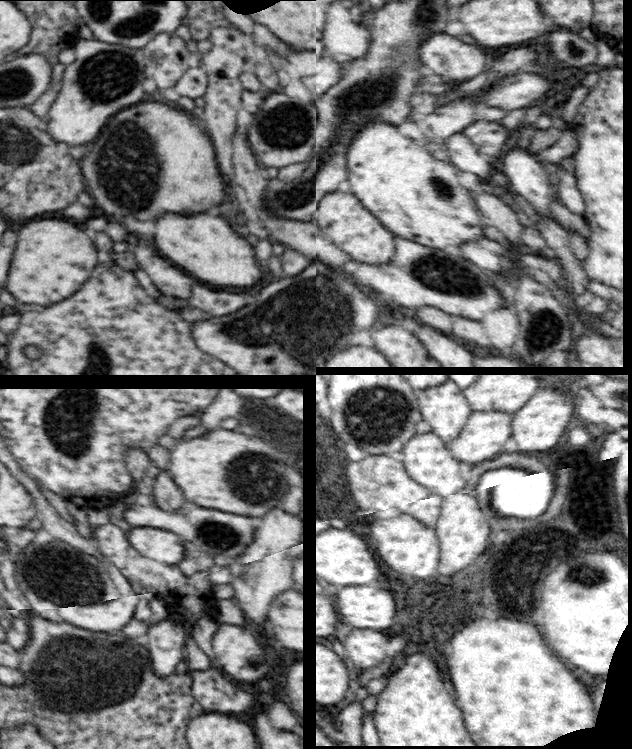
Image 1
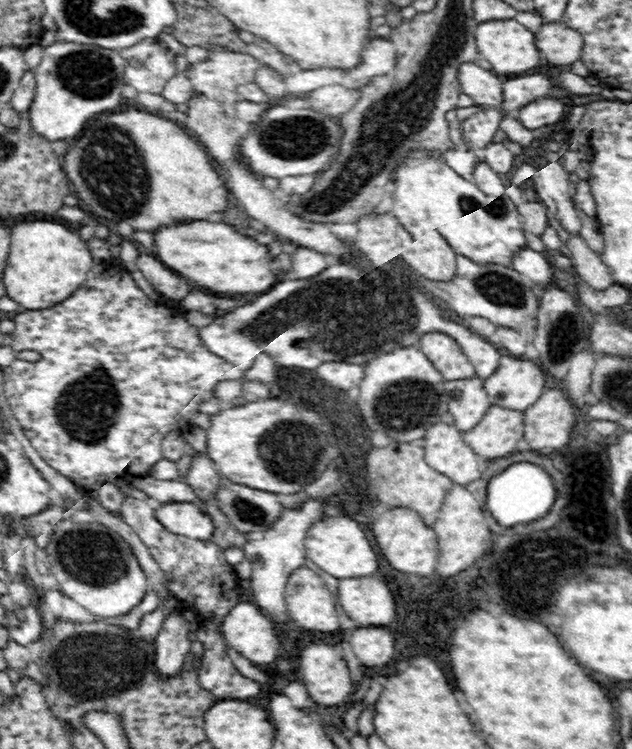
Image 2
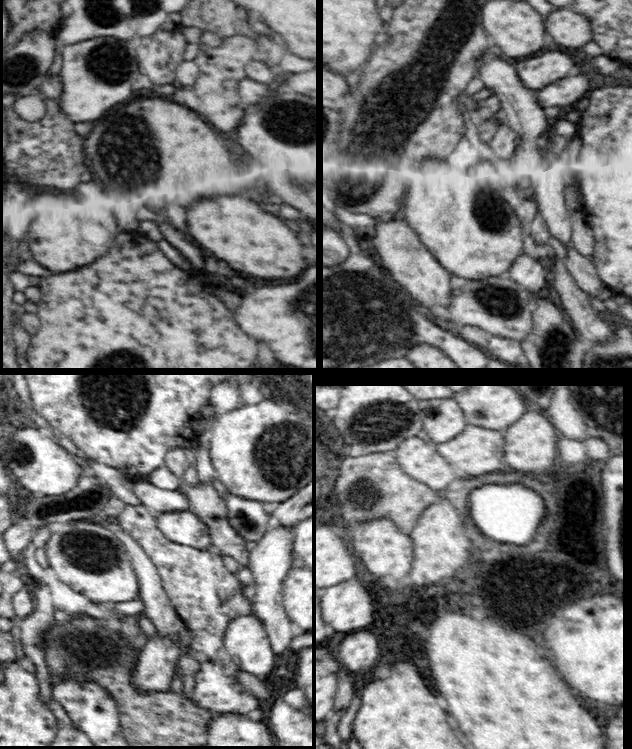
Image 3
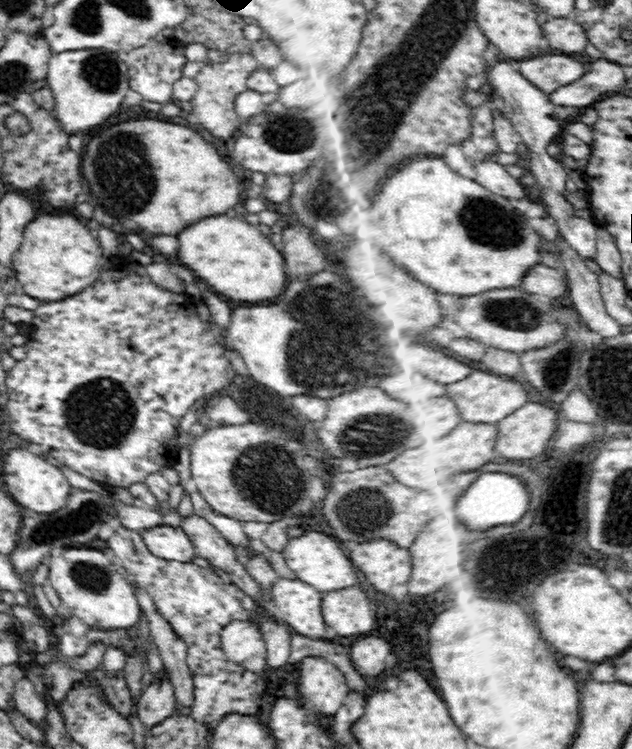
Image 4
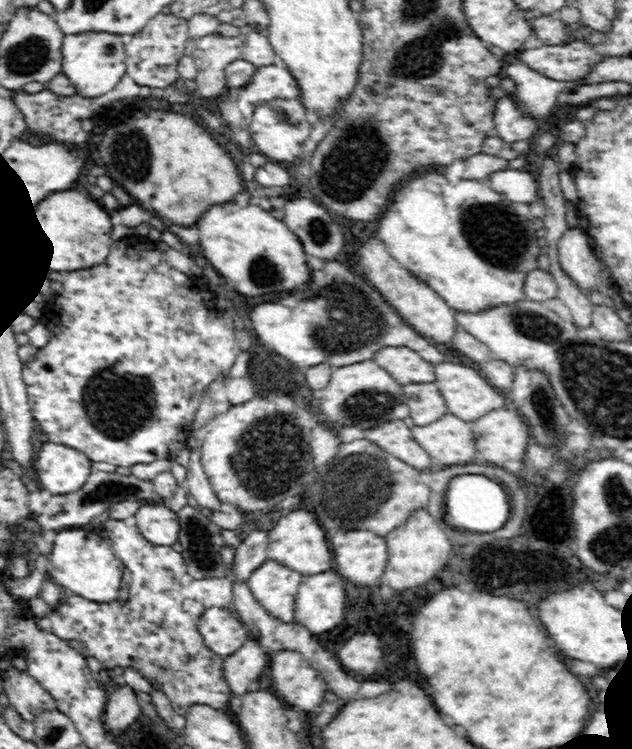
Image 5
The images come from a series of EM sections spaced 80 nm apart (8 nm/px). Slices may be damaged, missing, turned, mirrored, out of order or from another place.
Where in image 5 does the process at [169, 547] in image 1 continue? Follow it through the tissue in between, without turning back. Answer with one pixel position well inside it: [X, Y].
[158, 523]

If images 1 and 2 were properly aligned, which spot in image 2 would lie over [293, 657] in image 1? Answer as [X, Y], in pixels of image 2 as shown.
[309, 643]

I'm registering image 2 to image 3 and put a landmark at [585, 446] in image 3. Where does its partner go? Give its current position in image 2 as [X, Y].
[591, 423]

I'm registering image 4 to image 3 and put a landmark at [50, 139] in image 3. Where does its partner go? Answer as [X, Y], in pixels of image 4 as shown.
[42, 160]

